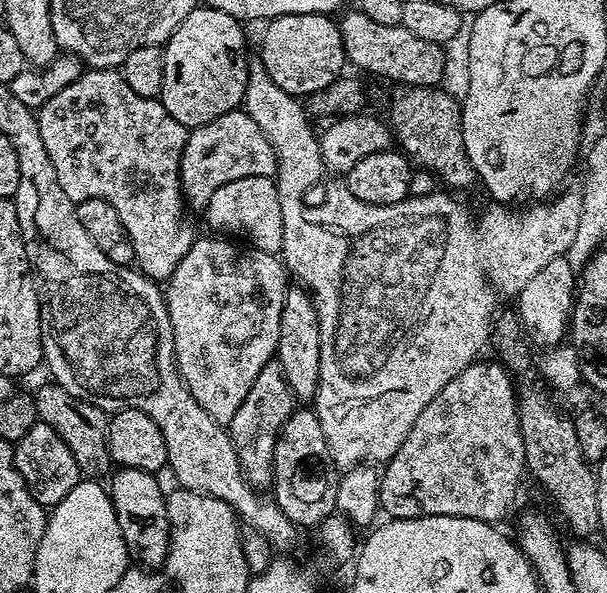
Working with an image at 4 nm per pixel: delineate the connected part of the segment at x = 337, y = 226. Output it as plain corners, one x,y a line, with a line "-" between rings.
259,56
249,57
248,83
242,109
251,116
254,124
258,124
258,128
262,128
266,140
270,140
276,153
274,181
278,192
278,204
282,208
282,240
284,241
282,261
287,273
295,281
297,278
300,281
297,283
312,295
312,303
318,316
318,328
322,336
320,371
318,372
314,409
322,424
322,432
326,436
326,444
332,462
337,471
343,472
352,466
387,463
388,459
394,456
394,452
398,452
398,448
402,448
402,440
406,440
410,428
414,428
414,420
418,420
418,416
422,416
422,408
426,408
426,404
430,404
430,400
434,400
434,396
438,396
438,392
442,392
442,388
446,388
446,384
450,384
450,380
454,380
454,376
458,376
458,372
462,372
471,362
475,362
481,357
480,349
483,346
485,349
489,345
492,336
492,324
498,313
496,305
500,302
500,294
504,298
515,299
522,292
522,288
526,288
526,284
530,284
531,278
545,264
550,264
550,260
555,258
565,257
570,244
574,244
574,236
578,236
581,191
565,189
563,192
557,193
551,200
540,200
529,205
532,206
529,210
509,208
504,204
488,204
488,207
476,219
472,219
468,215
467,208
456,199
459,197
448,192
443,192
444,194
413,193
411,196
403,198
398,204
371,206
358,200
358,196
354,196
354,192
350,192
347,184
340,181
334,183
325,192
324,199
317,206
307,206
304,203
304,193
307,192
308,186
314,185
323,176
324,170
326,171
326,163
320,151
320,139
317,131
314,132
308,127
309,111
306,109
305,103
303,106
300,102
303,101
297,95
282,92
282,88
278,88
278,84
274,84
274,80
270,80
270,72
266,72

